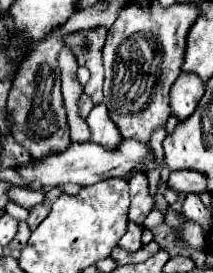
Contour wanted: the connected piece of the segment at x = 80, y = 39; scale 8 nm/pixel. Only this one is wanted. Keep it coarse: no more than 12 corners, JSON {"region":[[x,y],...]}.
{"region":[[106,28],[66,36],[74,54],[84,58],[90,80],[84,92],[94,104],[104,100],[102,46]]}

